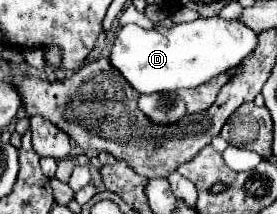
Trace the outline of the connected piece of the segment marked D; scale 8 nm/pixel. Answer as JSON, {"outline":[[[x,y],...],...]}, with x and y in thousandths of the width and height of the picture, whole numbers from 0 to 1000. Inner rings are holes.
{"outline":[[[798,79],[755,89],[704,89],[690,107],[632,107],[617,126],[552,126],[538,145],[495,117],[444,117],[422,145],[422,192],[401,248],[401,304],[437,332],[437,350],[473,388],[480,416],[502,435],[574,435],[574,425],[639,425],[718,407],[755,369],[856,322],[877,276],[892,276],[928,229],[928,154],[870,98],[827,98]]]}

